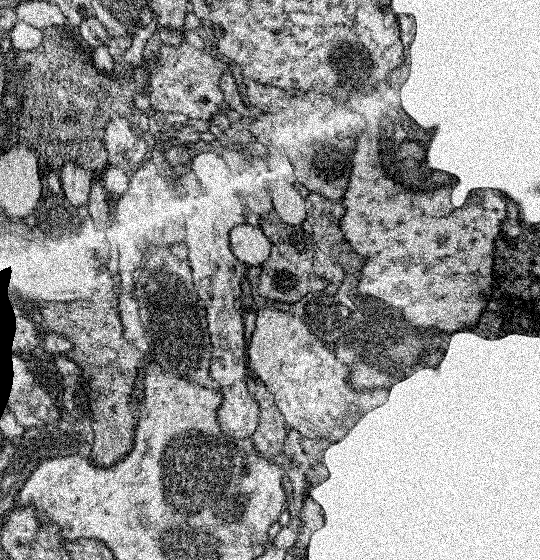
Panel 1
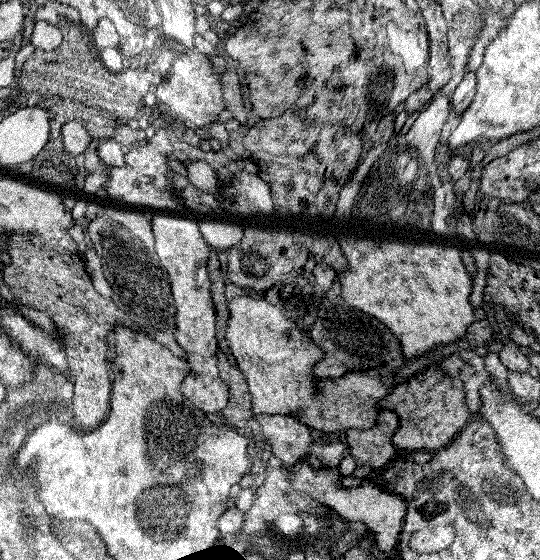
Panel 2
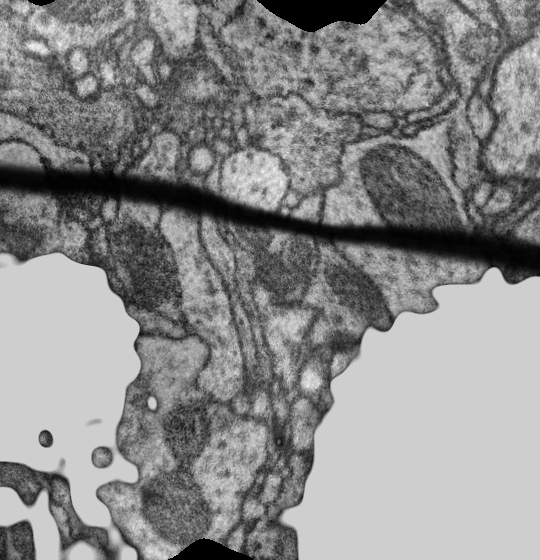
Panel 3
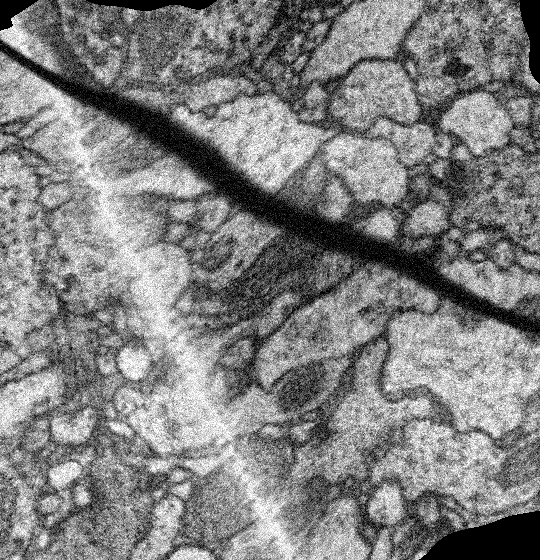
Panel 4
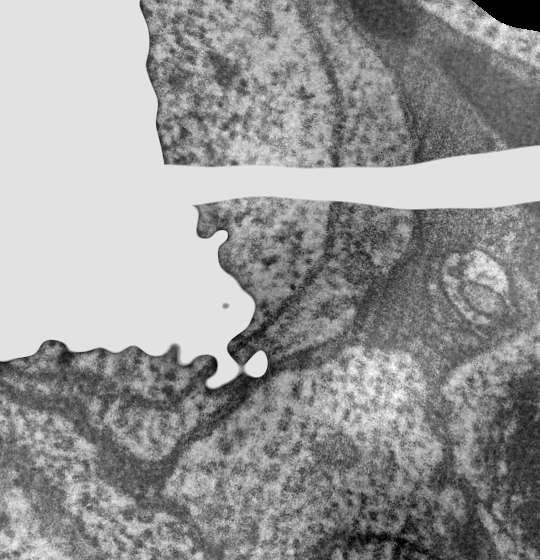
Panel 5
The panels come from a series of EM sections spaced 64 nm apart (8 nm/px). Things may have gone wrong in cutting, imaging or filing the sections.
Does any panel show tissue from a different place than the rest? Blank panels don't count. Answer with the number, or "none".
5

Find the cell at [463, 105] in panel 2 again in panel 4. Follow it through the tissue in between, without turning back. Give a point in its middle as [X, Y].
[44, 117]

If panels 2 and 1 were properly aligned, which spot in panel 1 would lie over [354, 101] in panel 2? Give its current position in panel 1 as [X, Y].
[331, 74]

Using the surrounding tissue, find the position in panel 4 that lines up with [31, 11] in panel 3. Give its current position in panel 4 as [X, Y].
[12, 558]

